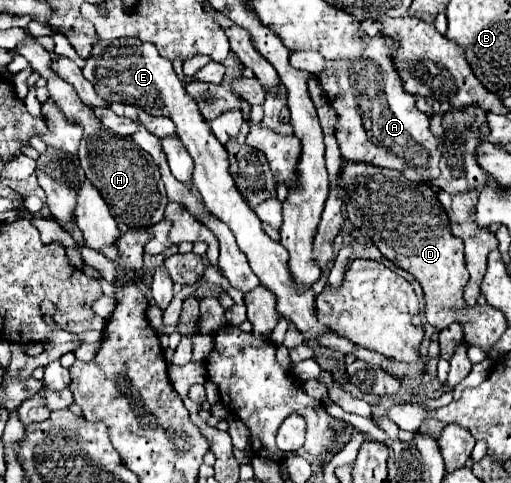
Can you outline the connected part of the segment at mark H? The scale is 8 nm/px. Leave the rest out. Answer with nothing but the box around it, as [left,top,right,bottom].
[16,40,168,232]

